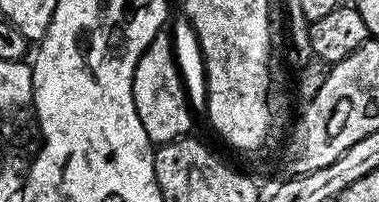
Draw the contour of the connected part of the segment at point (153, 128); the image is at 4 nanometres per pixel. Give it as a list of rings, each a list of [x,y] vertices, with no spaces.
[[[158,32],[156,39],[148,43],[144,55],[140,55],[134,72],[134,102],[136,115],[140,115],[140,123],[144,123],[144,131],[148,131],[151,142],[174,141],[191,132],[192,109],[188,104],[186,87],[182,84],[178,63],[174,59],[174,43],[169,32]]]

